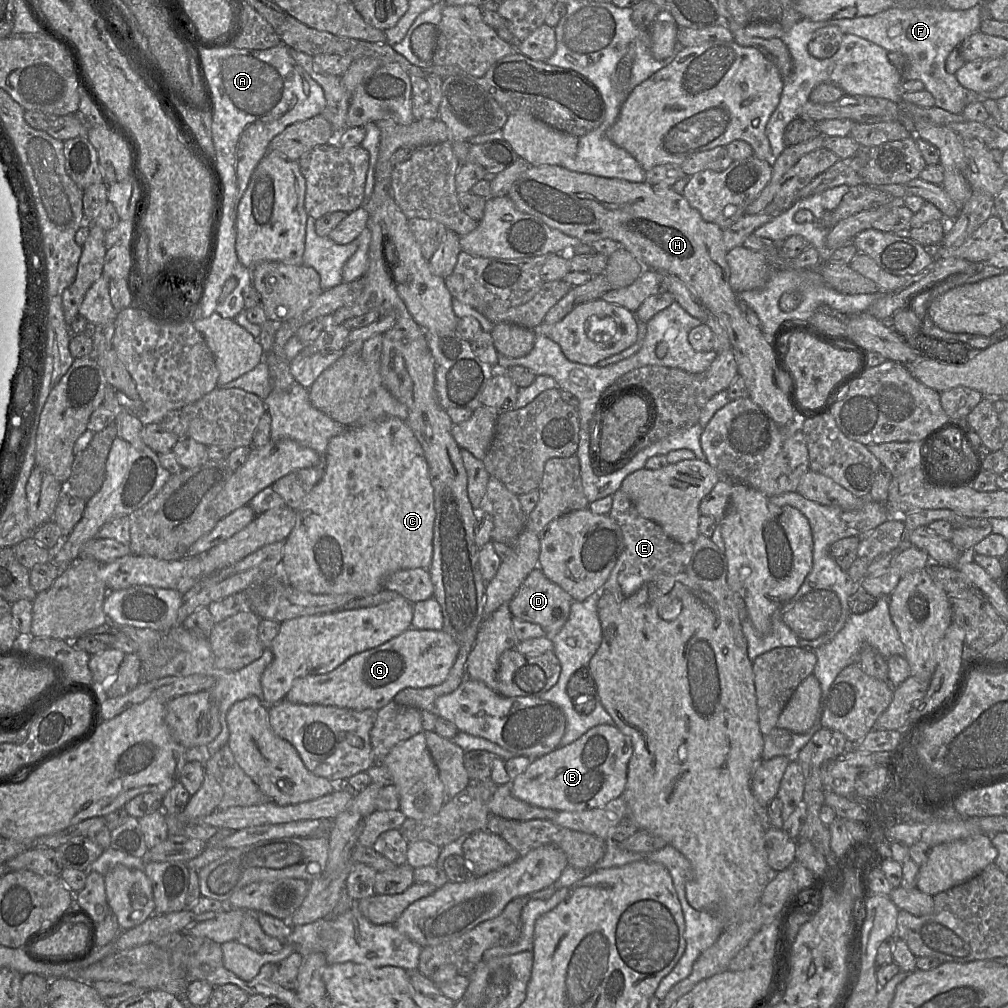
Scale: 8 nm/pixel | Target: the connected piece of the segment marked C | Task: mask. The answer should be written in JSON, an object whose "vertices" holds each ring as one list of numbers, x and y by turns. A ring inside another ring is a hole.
{"vertices":[[388,417,361,426,347,426,343,433,332,437,328,443,325,459,325,473,322,479,305,496,296,510,297,520,285,540,281,571,283,580,296,590,313,594,345,594,356,597,373,595,384,589,384,580,398,570,423,568,428,570,432,563,433,535,436,511,434,489,430,480,429,467,424,451,412,429,398,417]]}

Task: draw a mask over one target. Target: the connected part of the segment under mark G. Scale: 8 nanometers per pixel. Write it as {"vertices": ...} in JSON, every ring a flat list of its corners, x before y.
{"vertices":[[410,627,391,640,348,658,325,674,307,675,294,680,285,699,304,705,323,705,356,711,379,710,405,688,425,688,443,683,459,652,457,642,443,630]]}

